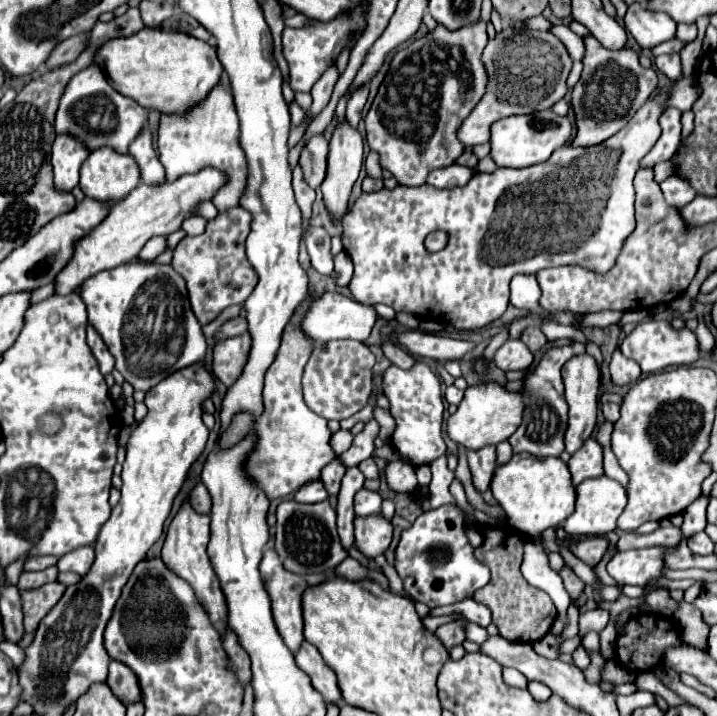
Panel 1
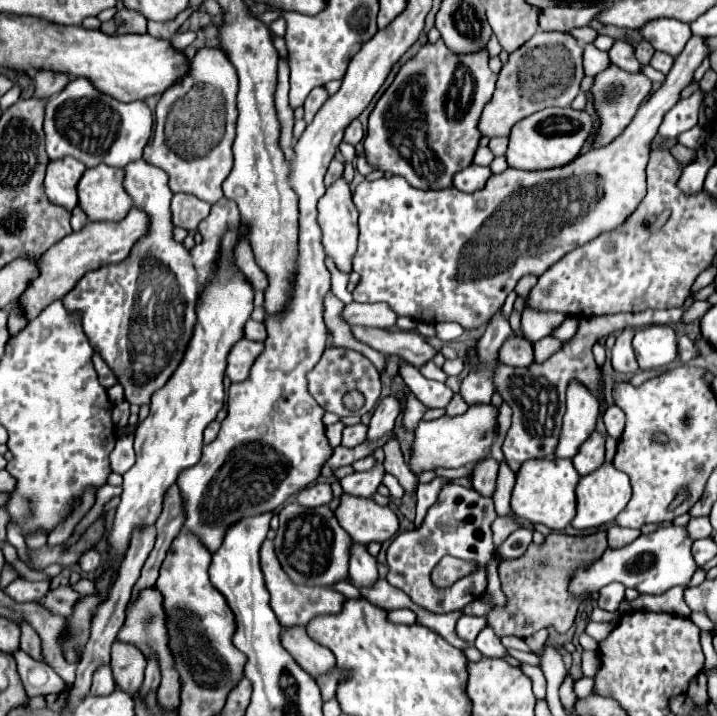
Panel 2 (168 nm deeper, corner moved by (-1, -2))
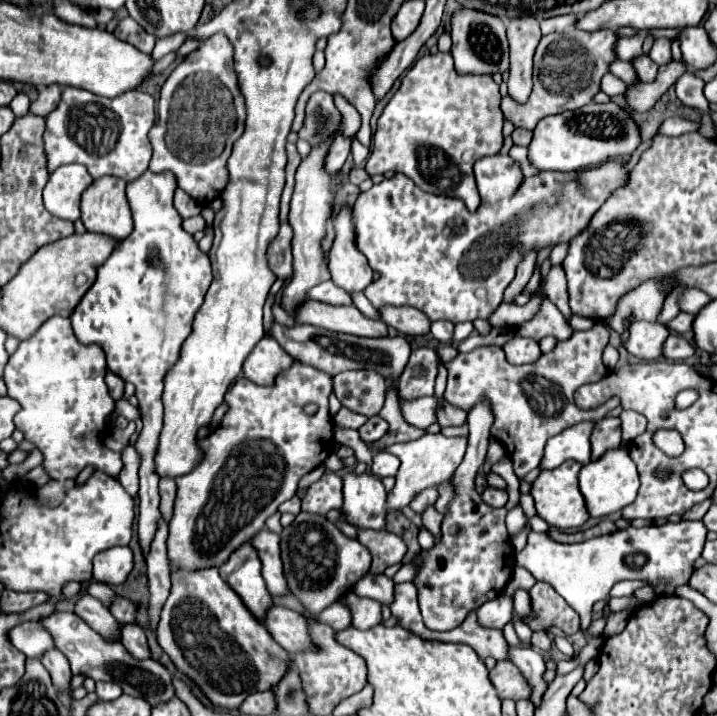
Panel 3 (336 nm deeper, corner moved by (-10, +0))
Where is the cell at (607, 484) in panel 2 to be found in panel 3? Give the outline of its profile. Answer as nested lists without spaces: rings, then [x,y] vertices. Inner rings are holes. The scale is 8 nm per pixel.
[[[622,448],[606,452],[602,458],[598,458],[596,462],[588,462],[580,470],[580,492],[586,500],[590,518],[610,516],[610,514],[622,510],[624,506],[632,504],[638,494],[638,488],[640,488],[640,478],[638,478],[636,464],[630,458],[630,454]]]

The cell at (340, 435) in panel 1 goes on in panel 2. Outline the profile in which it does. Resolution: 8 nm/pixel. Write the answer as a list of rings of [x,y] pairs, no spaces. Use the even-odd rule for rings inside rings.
[[[355,424],[355,426],[347,426],[345,430],[343,430],[343,446],[347,446],[347,448],[353,448],[353,446],[357,446],[357,444],[361,444],[361,442],[365,442],[367,440],[367,426],[365,424]]]

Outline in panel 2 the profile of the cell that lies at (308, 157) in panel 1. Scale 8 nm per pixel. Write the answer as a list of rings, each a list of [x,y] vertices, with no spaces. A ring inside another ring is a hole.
[[[333,160],[333,162],[329,164],[327,174],[325,174],[325,184],[327,184],[327,186],[331,186],[339,176],[343,176],[343,162]]]

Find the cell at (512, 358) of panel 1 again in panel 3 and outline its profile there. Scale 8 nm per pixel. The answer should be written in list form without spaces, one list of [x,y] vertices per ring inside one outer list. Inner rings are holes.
[[[516,336],[510,342],[506,342],[504,352],[510,364],[530,364],[542,356],[540,344],[534,342],[532,338],[522,338],[522,336]]]

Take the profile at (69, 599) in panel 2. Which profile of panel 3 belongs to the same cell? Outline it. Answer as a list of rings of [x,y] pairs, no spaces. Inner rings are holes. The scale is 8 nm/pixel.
[[[80,594],[78,596],[74,612],[90,628],[94,628],[102,636],[110,636],[110,632],[114,632],[114,628],[120,628],[120,624],[114,620],[114,616],[110,614],[110,610],[98,598],[94,598],[90,594]]]

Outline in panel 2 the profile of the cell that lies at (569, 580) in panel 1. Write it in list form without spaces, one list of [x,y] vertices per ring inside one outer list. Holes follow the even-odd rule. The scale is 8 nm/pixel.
[[[599,530],[585,536],[567,536],[561,532],[551,532],[543,544],[531,542],[523,558],[519,560],[501,560],[499,578],[503,592],[507,594],[507,606],[495,606],[489,614],[489,626],[495,634],[501,636],[519,636],[527,638],[541,628],[555,628],[559,634],[565,634],[577,616],[577,608],[583,602],[567,590],[571,572],[577,566],[587,566],[587,562],[597,560],[607,548],[607,532]]]

